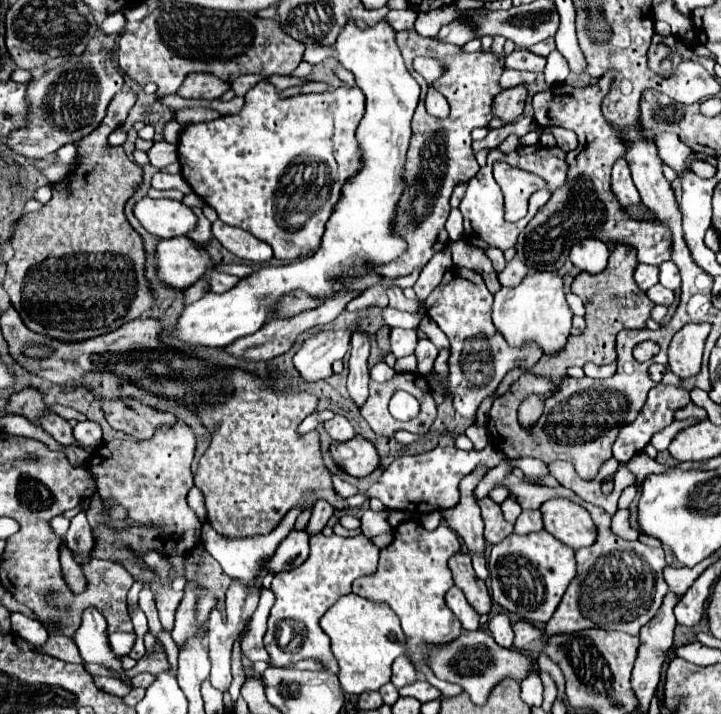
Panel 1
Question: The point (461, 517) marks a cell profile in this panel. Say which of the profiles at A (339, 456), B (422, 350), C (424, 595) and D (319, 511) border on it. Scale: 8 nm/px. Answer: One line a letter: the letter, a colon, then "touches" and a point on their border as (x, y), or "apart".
A: apart
B: apart
C: touches (453, 530)
D: apart

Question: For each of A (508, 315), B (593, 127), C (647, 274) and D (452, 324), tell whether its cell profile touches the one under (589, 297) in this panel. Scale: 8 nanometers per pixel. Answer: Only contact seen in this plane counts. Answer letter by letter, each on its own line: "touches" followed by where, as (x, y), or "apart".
A: touches (560, 349)
B: touches (632, 248)
C: touches (635, 280)
D: touches (536, 361)

